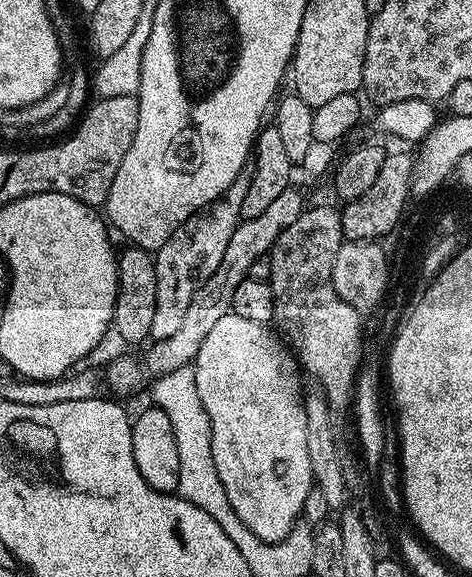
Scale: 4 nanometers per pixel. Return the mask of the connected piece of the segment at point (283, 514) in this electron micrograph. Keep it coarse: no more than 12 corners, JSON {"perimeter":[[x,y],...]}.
{"perimeter":[[220,316],[192,365],[228,504],[260,541],[315,485],[303,375]]}

